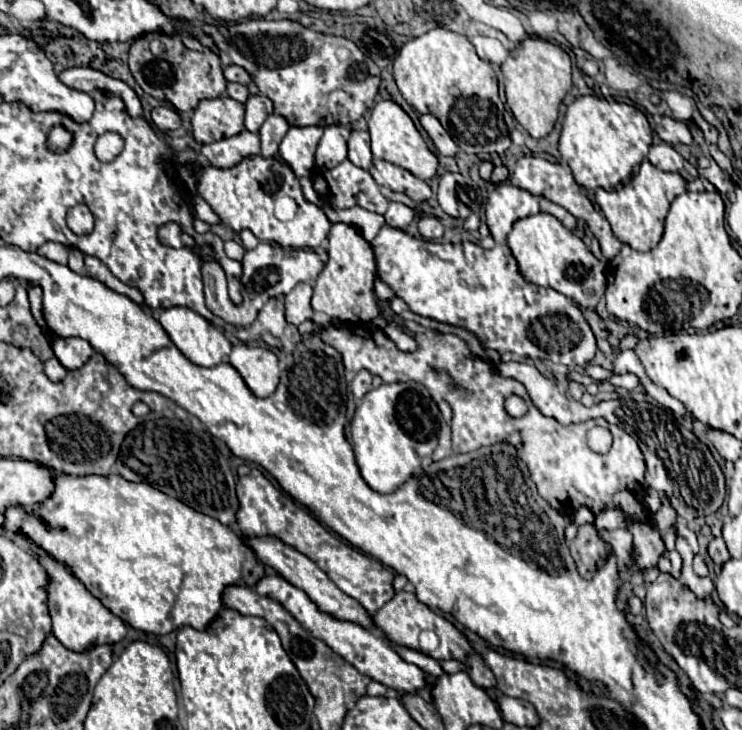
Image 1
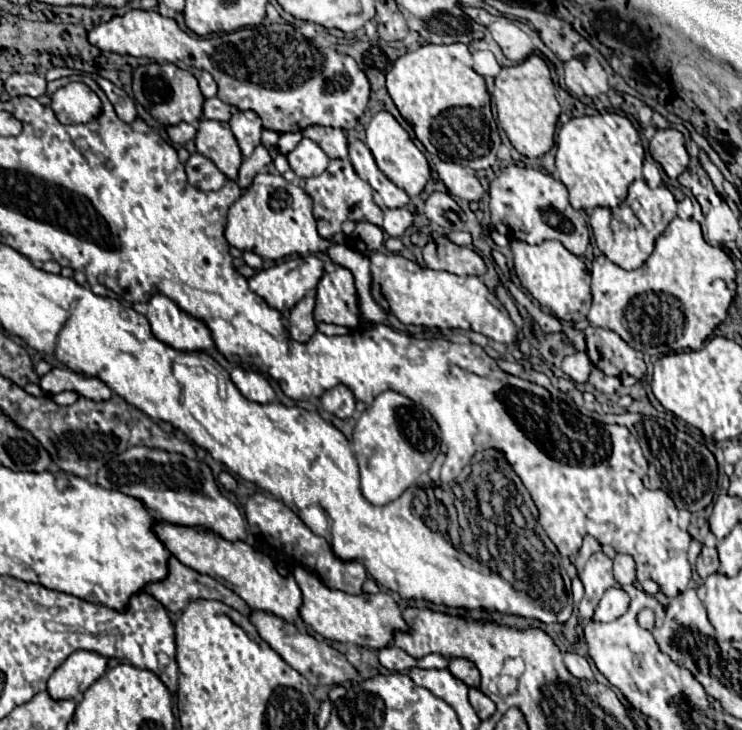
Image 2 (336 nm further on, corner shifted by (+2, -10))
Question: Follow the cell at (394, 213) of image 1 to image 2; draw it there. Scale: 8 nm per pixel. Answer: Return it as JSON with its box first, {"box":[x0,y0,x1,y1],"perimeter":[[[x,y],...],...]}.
{"box":[383,208,413,236],"perimeter":[[[407,208],[385,210],[383,230],[385,230],[389,236],[401,236],[411,224],[413,224],[413,214],[411,214]]]}

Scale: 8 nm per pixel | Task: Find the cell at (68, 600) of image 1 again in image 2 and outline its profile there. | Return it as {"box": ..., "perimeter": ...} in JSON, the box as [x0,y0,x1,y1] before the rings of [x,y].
{"box":[47,650,107,700],"perimeter":[[[75,650],[49,678],[47,692],[55,700],[65,698],[83,698],[83,692],[105,674],[107,658],[89,652],[89,650]]]}

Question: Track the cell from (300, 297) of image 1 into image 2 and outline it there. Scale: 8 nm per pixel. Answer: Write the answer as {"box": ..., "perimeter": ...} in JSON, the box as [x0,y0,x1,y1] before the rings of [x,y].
{"box":[289,292,317,342],"perimeter":[[[309,292],[297,306],[293,306],[289,316],[289,334],[297,342],[307,342],[315,332],[317,324],[313,320],[313,306],[315,306],[315,294]]]}

